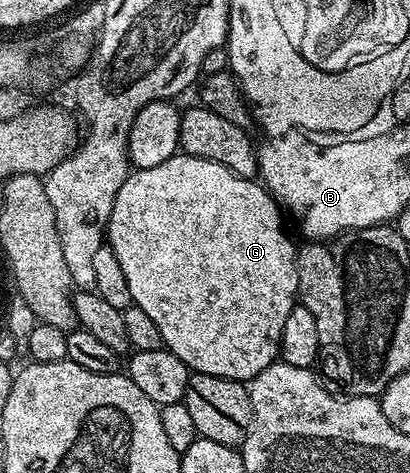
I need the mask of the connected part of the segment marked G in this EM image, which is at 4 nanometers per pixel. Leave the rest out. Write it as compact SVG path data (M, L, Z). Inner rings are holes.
M181 152L164 160L164 164L156 164L156 168L134 170L124 180L120 192L116 192L116 204L112 204L110 213L108 244L116 252L116 260L120 260L120 268L124 268L124 276L128 279L128 289L132 292L134 305L144 308L144 312L152 316L156 328L160 328L163 347L180 356L180 360L184 360L184 364L190 367L193 373L231 378L246 384L260 372L264 372L264 368L268 368L279 357L288 312L292 312L292 308L299 301L298 250L293 240L286 235L286 230L282 227L282 218L284 222L283 211L270 191L254 178L241 178L212 160Z

